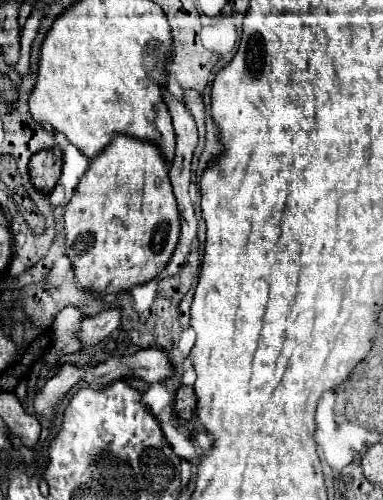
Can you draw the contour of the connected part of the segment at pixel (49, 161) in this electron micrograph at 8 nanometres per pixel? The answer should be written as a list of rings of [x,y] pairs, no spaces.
[[[52,151],[36,153],[30,159],[28,173],[34,189],[38,189],[40,193],[50,193],[62,173],[62,153],[52,153]]]

